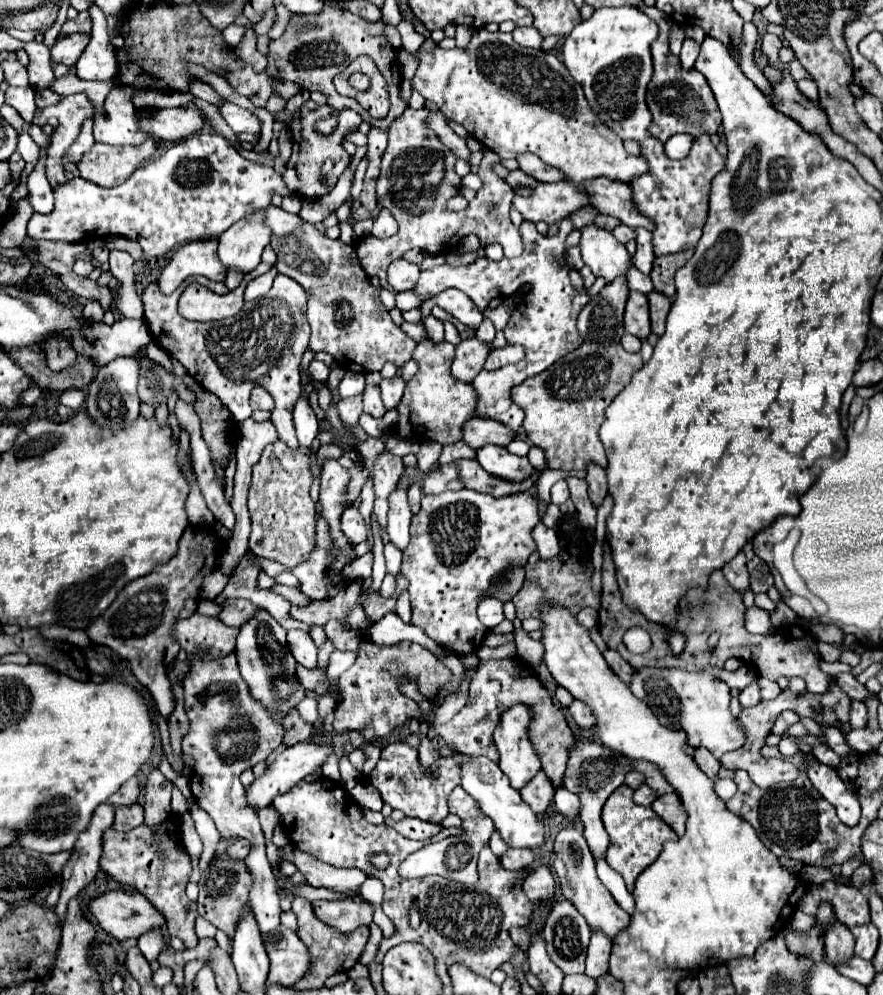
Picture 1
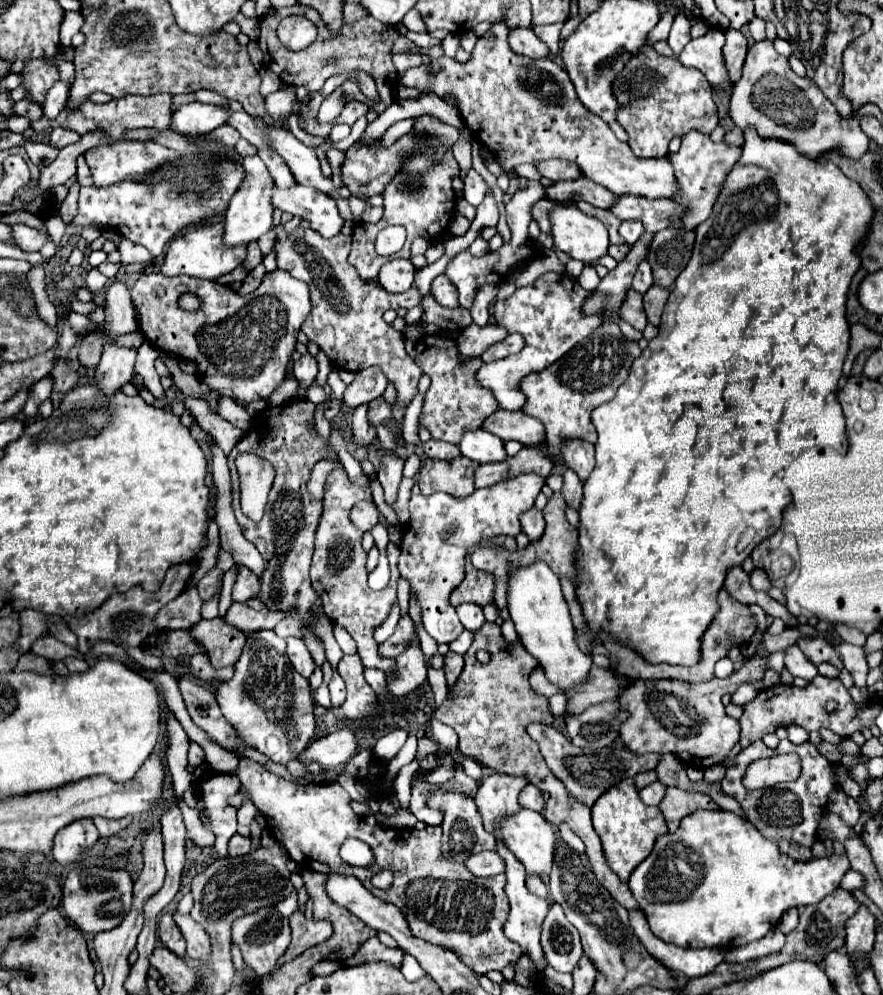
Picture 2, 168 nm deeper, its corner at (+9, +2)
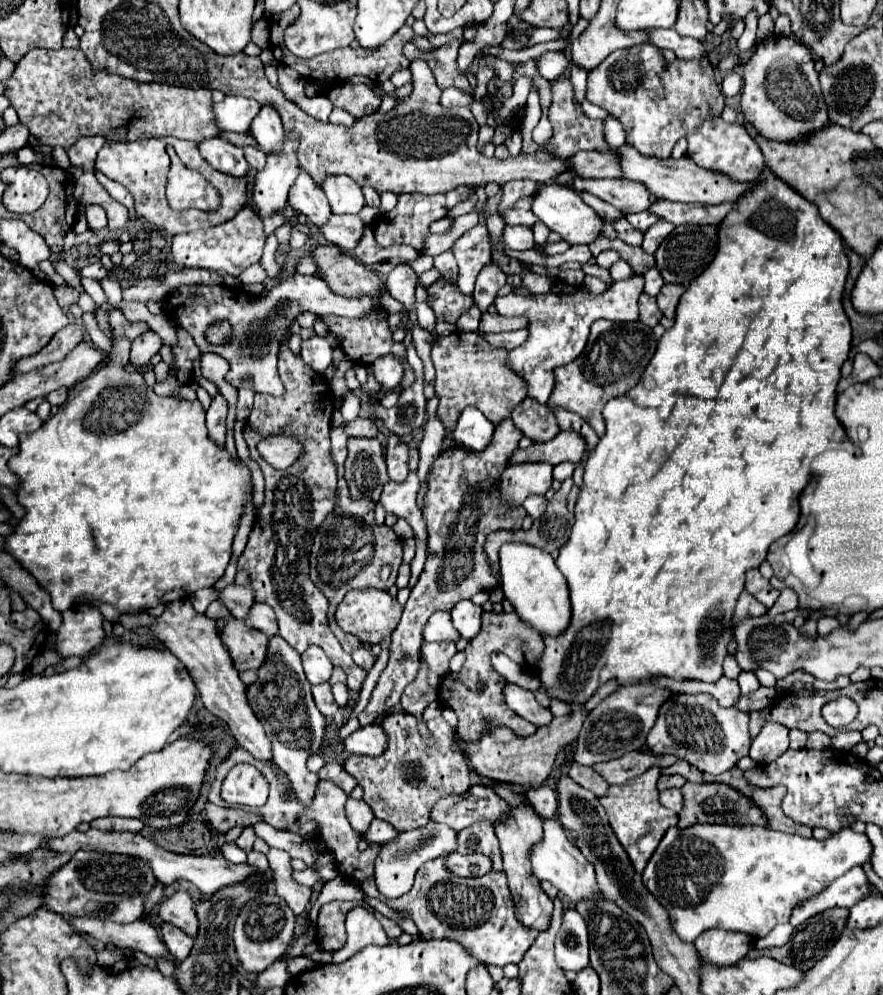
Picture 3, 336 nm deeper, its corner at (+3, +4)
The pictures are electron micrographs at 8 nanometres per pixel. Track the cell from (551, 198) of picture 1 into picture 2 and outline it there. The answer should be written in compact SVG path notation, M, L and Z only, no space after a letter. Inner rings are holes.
M560 180L552 186L546 186L546 198L552 202L588 202L598 208L610 208L614 204L614 194L592 180Z

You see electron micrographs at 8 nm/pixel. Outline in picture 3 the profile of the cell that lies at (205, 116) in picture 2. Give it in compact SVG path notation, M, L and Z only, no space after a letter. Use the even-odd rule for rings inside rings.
M226 96L224 102L214 104L216 124L228 132L248 132L248 126L252 124L252 118L256 118L260 108L260 102L252 98Z

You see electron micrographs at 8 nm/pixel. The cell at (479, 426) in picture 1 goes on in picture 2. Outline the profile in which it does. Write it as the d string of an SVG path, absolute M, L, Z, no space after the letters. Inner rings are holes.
M498 410L498 412L494 412L490 416L490 420L486 420L482 424L482 428L486 432L496 434L504 442L516 440L516 442L520 442L524 446L544 442L544 426L536 418L526 416L520 410L518 412Z

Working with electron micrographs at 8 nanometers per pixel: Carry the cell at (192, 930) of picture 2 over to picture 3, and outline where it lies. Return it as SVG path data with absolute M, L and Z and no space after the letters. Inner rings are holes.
M174 892L170 898L164 898L158 906L158 916L162 922L170 922L182 928L192 938L198 932L198 918L194 912L194 902L186 892Z

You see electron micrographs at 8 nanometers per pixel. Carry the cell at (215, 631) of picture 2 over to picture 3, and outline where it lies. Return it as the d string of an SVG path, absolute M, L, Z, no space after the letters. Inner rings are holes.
M228 620L222 642L228 646L232 662L238 672L258 670L268 652L268 636L256 628L250 628L244 620Z

